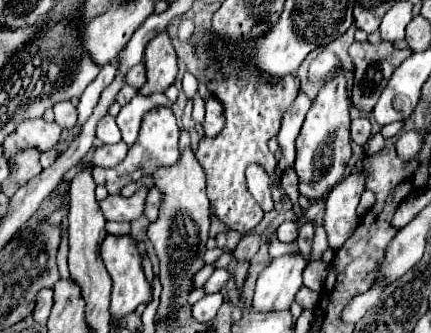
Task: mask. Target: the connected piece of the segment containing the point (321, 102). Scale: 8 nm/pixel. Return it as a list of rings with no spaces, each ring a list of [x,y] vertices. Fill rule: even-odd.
[[[336,73],[318,91],[296,141],[294,169],[300,181],[300,195],[308,199],[324,197],[326,191],[342,179],[350,155],[350,101],[346,91],[346,77]]]

